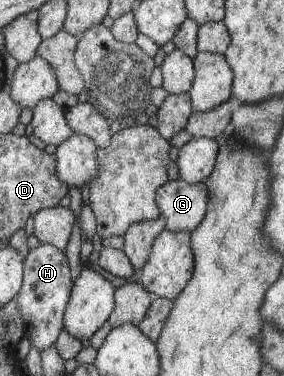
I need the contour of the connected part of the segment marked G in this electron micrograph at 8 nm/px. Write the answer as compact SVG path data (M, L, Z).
M182 179L171 180L158 188L156 192L156 204L160 209L161 216L165 218L165 228L174 232L189 232L205 218L208 212L209 189L206 183L190 184Z

